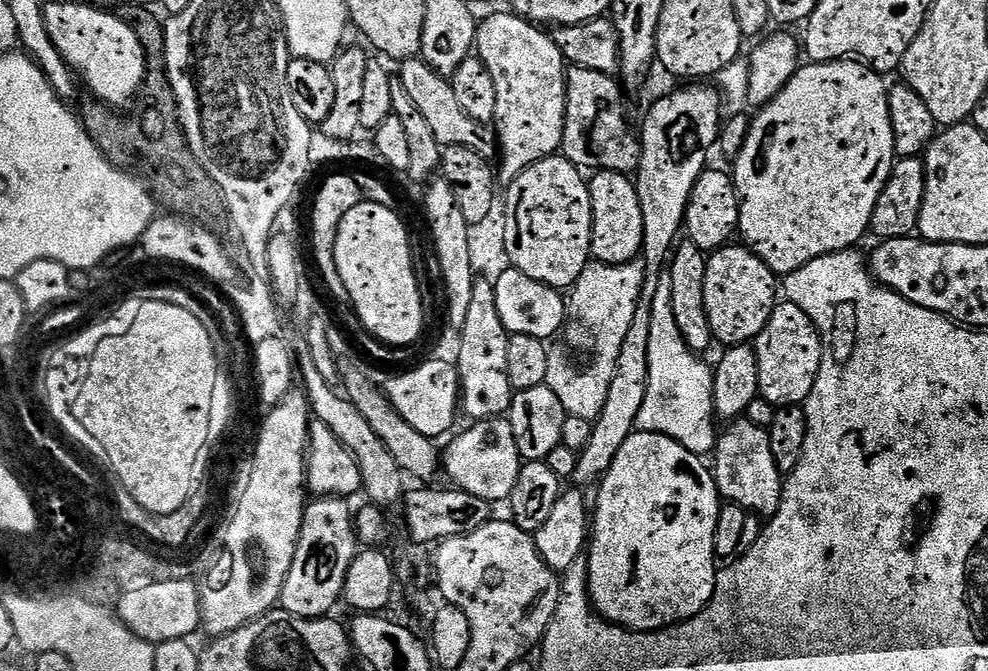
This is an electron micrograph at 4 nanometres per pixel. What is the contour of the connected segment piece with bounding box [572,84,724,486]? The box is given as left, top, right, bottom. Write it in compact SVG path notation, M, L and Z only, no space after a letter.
M688 84L684 88L662 97L650 110L640 134L641 150L639 166L634 174L636 193L642 208L644 278L642 293L638 298L638 310L634 310L634 322L622 342L618 362L614 370L614 382L610 382L610 394L606 406L592 425L590 446L578 454L578 466L572 480L580 486L592 486L610 470L622 442L636 431L638 410L646 399L646 386L650 374L650 321L655 292L683 227L686 206L693 192L694 182L707 169L708 156L720 134L724 100L719 89L707 84Z

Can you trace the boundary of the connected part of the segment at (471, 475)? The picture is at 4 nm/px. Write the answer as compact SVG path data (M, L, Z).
M506 418L477 420L467 425L461 436L453 435L447 441L448 449L443 449L442 460L452 472L452 480L461 492L478 494L493 502L507 501L518 482L522 457L518 442L514 442L514 430Z

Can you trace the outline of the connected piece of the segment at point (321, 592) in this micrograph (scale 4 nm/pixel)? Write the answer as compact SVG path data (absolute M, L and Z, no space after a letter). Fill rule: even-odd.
M316 498L304 509L304 521L300 527L300 541L296 543L294 562L290 566L290 574L286 574L286 582L282 586L279 607L298 618L319 620L327 617L328 612L337 603L341 603L344 595L346 574L358 555L358 541L354 523L353 509L348 509L349 501L344 498Z

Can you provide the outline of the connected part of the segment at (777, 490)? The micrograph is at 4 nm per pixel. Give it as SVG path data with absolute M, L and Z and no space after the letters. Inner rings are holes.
M747 418L731 421L719 433L714 453L716 488L725 501L742 506L744 511L761 518L770 518L778 510L782 491L782 473L770 450L768 429L754 426Z

